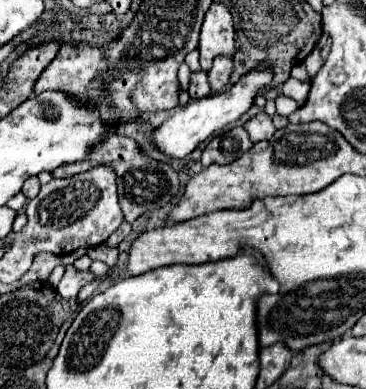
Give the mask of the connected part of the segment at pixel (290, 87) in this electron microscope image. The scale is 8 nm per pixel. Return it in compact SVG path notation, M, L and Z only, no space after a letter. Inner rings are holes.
M289 78L289 80L283 84L281 92L283 92L285 96L297 100L299 104L303 104L303 102L307 100L307 94L309 94L309 84L307 84L307 82L299 82L299 80L295 80L295 78Z

